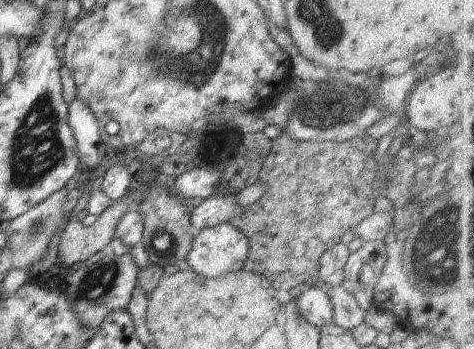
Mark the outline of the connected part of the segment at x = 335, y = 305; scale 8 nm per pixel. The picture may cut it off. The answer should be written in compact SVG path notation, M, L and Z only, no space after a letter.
M333 286L326 293L333 311L333 322L346 330L352 330L363 324L366 313L359 307L357 300L341 286Z

